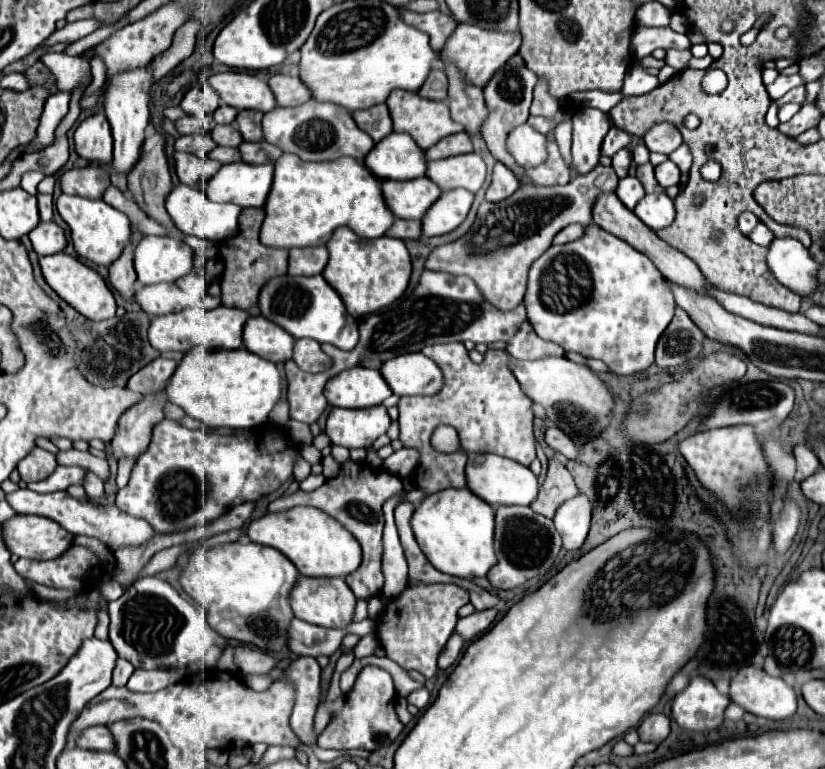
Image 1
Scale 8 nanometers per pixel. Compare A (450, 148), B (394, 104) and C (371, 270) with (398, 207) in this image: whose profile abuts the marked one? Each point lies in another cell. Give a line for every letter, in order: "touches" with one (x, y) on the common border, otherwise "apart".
A: apart
B: apart
C: apart

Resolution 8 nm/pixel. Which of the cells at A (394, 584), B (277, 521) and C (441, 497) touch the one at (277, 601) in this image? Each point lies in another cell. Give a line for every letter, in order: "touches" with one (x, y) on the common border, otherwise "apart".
A: apart
B: touches (279, 552)
C: apart

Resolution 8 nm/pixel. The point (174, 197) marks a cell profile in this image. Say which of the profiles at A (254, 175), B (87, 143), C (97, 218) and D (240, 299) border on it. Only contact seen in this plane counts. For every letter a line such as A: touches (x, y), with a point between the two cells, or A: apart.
A: touches (220, 202)
B: apart
C: apart
D: touches (238, 218)

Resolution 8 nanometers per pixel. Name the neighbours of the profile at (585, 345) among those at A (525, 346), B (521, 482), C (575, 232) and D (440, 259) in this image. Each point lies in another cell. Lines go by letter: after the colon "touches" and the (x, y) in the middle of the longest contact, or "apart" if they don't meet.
A: touches (545, 339)
B: apart
C: touches (571, 241)
D: touches (529, 269)

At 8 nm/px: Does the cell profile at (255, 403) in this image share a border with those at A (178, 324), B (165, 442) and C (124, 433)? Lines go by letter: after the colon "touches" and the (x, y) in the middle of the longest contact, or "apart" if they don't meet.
A: touches (213, 349)
B: touches (254, 428)
C: touches (167, 395)

